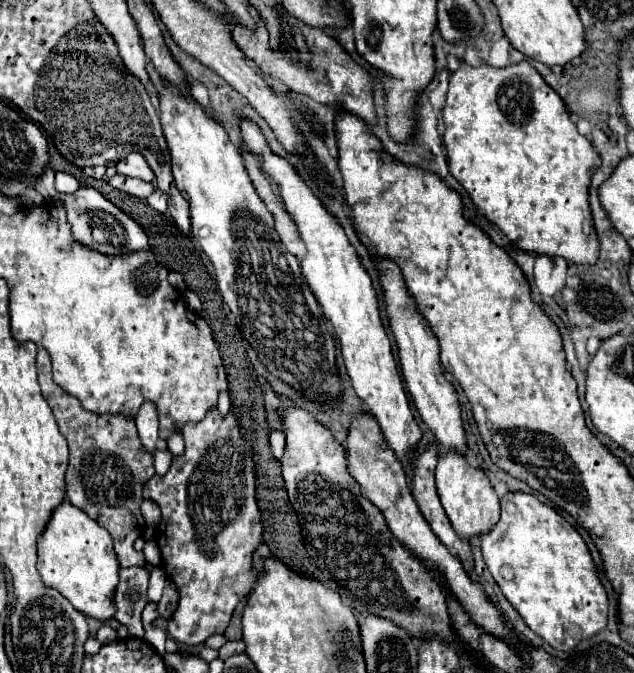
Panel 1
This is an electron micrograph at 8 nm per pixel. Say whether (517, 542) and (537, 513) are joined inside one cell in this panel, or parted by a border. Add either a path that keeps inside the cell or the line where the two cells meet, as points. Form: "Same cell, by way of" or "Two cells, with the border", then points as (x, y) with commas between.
Same cell, by way of (522, 528)

